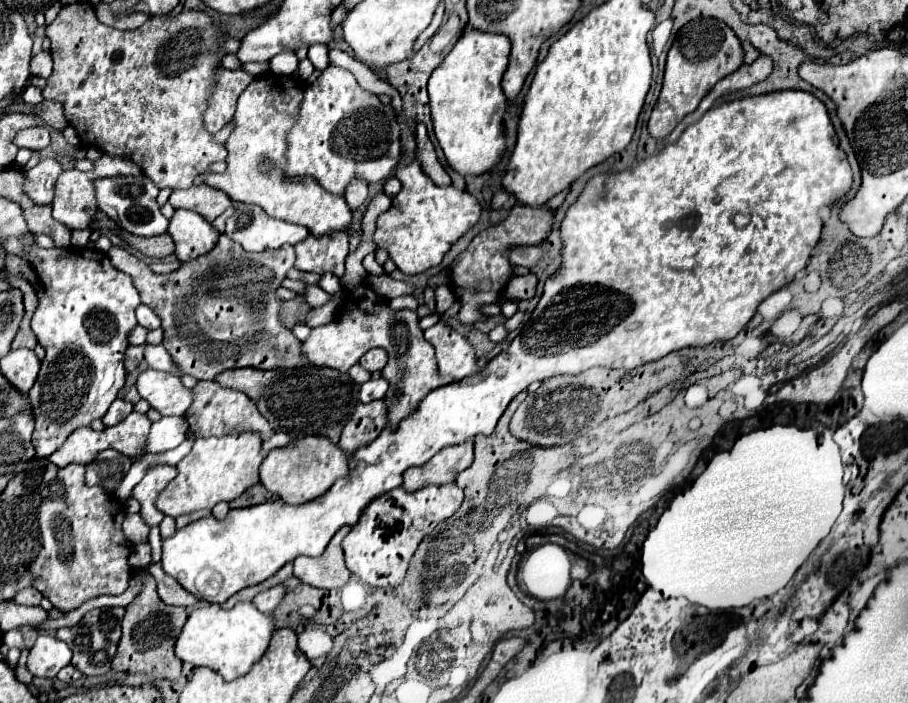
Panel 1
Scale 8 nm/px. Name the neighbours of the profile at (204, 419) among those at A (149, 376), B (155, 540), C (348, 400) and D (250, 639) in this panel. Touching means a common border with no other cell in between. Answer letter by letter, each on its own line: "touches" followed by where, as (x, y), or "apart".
A: touches (191, 403)
B: apart
C: touches (250, 399)
D: apart

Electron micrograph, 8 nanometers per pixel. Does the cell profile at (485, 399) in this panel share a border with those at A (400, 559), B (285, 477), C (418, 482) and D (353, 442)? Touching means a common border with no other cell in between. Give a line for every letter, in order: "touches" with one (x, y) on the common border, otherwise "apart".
A: touches (374, 499)
B: touches (323, 493)
C: touches (431, 457)
D: touches (368, 442)

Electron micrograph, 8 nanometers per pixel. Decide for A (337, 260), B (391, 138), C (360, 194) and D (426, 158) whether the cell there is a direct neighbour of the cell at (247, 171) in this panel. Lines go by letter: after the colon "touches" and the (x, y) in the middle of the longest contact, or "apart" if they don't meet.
A: touches (327, 233)
B: touches (286, 150)
C: touches (346, 202)
D: apart

